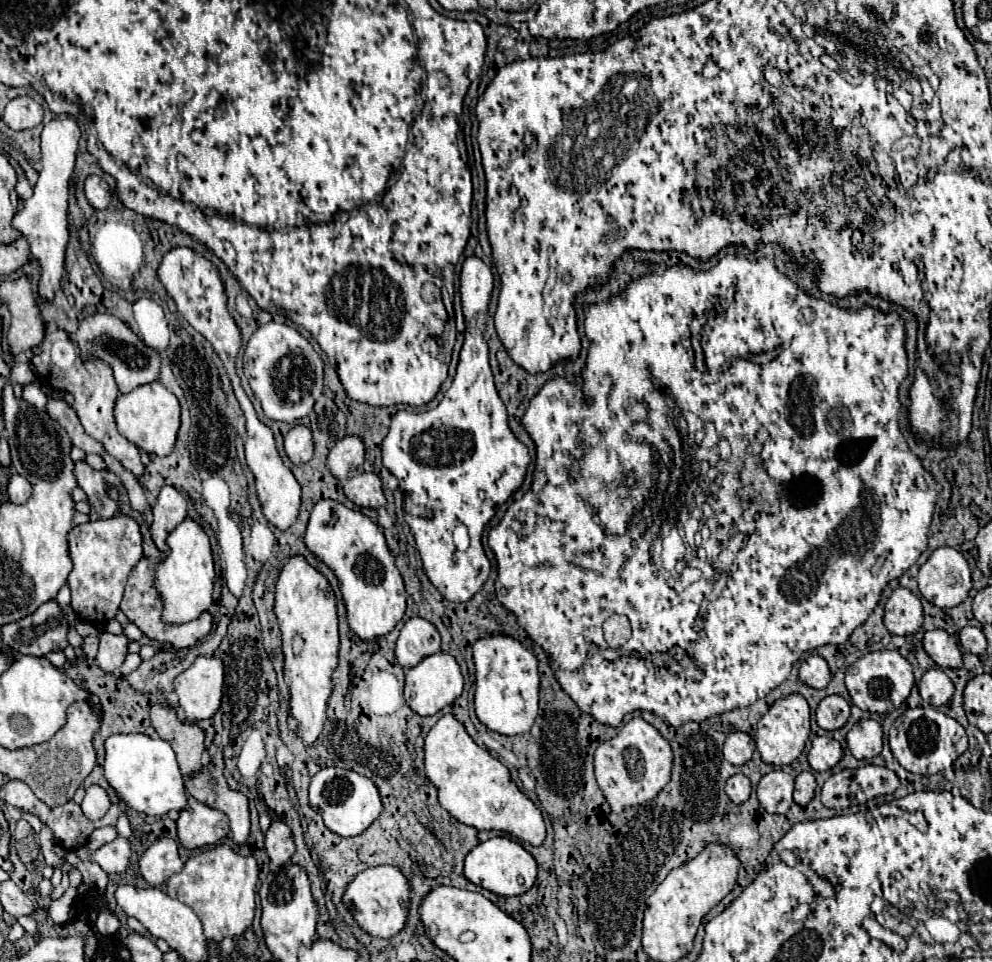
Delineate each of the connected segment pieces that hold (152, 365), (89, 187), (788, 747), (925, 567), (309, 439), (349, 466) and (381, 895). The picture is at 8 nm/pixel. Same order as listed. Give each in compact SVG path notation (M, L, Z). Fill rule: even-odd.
M103 313L103 315L91 315L83 319L75 339L77 339L77 345L81 347L83 359L89 357L89 353L93 351L113 367L113 375L121 393L131 393L133 389L159 379L159 371L161 371L159 351L153 351L151 347L147 347L121 319L113 315Z
M97 175L87 177L87 181L85 181L85 195L87 195L87 201L91 203L93 209L105 209L111 203L109 185Z
M791 693L783 699L779 699L777 703L773 703L773 707L769 707L769 711L757 723L755 743L761 753L761 759L769 765L775 765L775 767L789 765L805 749L805 743L809 739L809 731L811 729L809 729L809 703L807 703L807 699L801 697L799 693Z
M937 547L919 569L921 595L945 609L959 605L971 589L971 571L965 557L953 547Z
M295 425L285 435L285 453L295 463L307 463L313 457L313 433L305 425Z
M353 435L339 439L327 457L327 465L337 479L343 479L347 473L357 471L363 465L363 461L365 461L365 445L359 437Z
M383 865L383 867L371 867L363 873L359 873L349 885L343 895L345 903L353 903L353 917L361 925L363 931L375 935L375 937L393 937L397 935L407 921L409 915L409 879L401 873L399 867L393 865Z

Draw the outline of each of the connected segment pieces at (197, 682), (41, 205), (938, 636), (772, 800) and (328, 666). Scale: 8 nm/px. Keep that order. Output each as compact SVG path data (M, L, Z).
M197 657L195 663L175 679L175 691L179 695L181 709L189 719L211 719L219 711L225 691L223 661L219 657Z
M53 119L43 127L41 133L41 171L39 181L35 183L35 193L23 203L23 209L13 217L13 227L29 241L31 255L41 263L41 281L39 295L53 299L53 293L59 287L59 279L65 269L65 251L69 245L69 227L67 227L67 199L69 199L69 179L75 167L75 153L79 147L81 131L75 119Z
M925 631L923 647L939 667L961 667L961 651L957 647L957 641L947 631Z
M775 769L761 777L757 785L759 803L767 813L785 813L793 803L793 777L781 769Z
M303 555L287 561L275 587L275 615L283 633L285 679L291 687L291 717L299 719L305 745L311 745L323 729L325 707L331 695L331 673L337 667L339 631L335 593L323 573L319 573Z

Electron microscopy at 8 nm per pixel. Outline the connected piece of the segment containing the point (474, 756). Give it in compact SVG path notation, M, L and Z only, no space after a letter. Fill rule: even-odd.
M453 713L443 715L425 737L425 771L439 789L439 803L461 823L475 829L493 829L541 845L547 837L545 819L535 803L515 785L509 767L479 747Z

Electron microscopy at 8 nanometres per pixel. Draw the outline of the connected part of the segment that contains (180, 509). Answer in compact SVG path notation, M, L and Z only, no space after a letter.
M163 487L153 505L153 525L149 527L155 545L163 555L169 555L169 547L165 547L167 535L185 517L187 517L187 497L175 487Z

